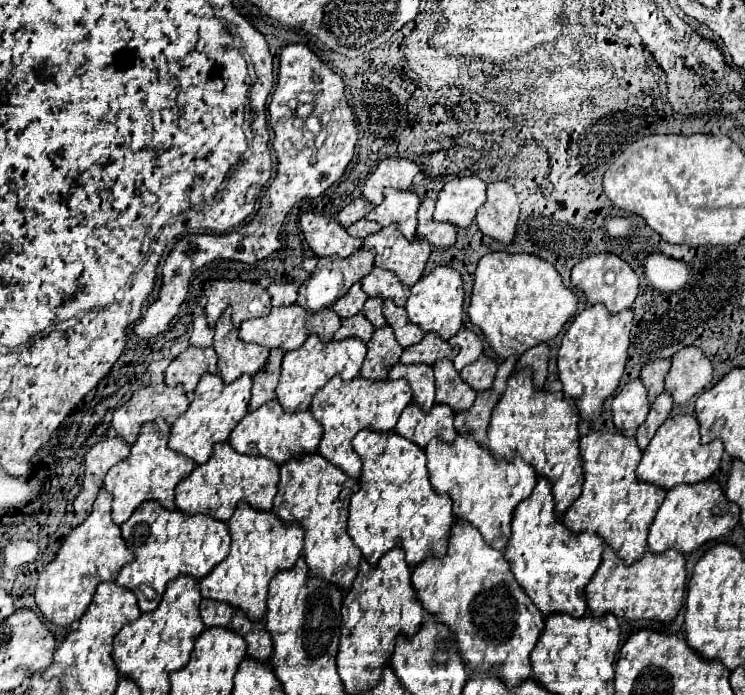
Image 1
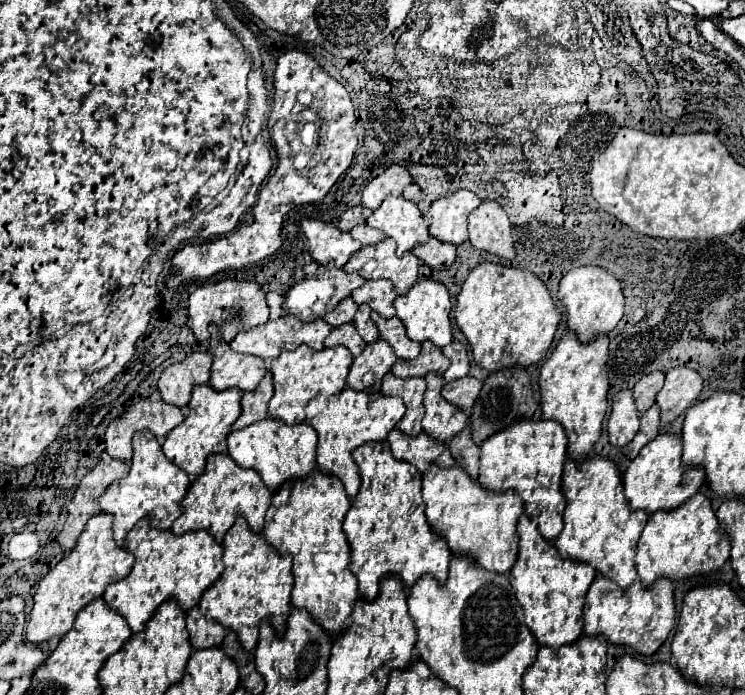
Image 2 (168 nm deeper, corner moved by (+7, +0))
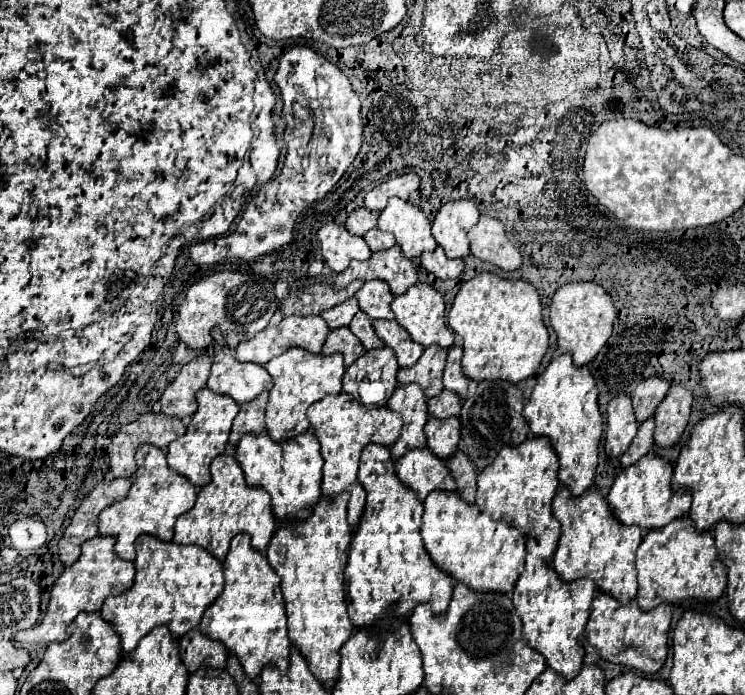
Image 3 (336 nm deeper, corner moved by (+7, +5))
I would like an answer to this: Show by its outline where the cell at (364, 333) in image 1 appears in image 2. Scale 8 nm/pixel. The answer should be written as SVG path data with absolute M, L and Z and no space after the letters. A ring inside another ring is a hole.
M353 322L343 324L339 328L333 328L331 334L325 338L325 346L337 346L337 344L347 346L355 356L359 356L361 350L365 348L365 340L359 338L359 332L353 326Z

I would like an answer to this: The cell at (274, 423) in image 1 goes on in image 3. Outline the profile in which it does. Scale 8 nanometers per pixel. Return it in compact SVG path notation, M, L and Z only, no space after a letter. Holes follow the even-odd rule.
M311 431L293 437L289 441L275 443L267 433L261 435L245 435L237 447L235 459L239 461L245 481L251 487L261 487L271 497L271 511L277 521L305 521L313 507L321 499L321 467L323 457L319 453L317 439Z

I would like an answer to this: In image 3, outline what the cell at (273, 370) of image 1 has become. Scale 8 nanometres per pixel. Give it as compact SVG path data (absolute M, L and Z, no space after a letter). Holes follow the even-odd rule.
M261 393L261 397L241 405L239 415L233 421L233 429L229 435L229 445L235 449L243 435L253 433L259 435L265 431L265 405L267 405L267 393Z

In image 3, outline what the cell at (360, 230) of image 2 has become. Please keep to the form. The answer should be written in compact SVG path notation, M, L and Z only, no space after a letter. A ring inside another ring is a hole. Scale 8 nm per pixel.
M371 229L369 233L365 233L363 239L371 247L371 251L385 251L385 249L391 249L395 245L395 237L391 233L385 233L379 229Z

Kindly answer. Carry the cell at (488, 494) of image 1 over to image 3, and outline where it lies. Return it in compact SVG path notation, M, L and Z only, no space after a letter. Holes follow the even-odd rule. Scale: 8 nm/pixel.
M433 491L425 499L421 537L433 563L477 593L509 593L513 591L525 567L525 539L507 521L485 517L477 505L467 505L457 493Z

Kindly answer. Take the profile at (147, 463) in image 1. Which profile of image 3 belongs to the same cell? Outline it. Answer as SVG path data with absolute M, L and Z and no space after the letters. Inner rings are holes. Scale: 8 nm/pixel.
M143 445L137 451L135 459L137 459L137 473L131 479L127 499L119 501L117 505L111 505L99 517L99 533L103 537L115 537L113 551L125 561L135 559L135 539L139 535L153 535L161 541L171 541L175 521L183 513L191 511L197 499L195 485L191 485L189 479L181 477L179 473L167 467L163 451L153 449L153 445Z

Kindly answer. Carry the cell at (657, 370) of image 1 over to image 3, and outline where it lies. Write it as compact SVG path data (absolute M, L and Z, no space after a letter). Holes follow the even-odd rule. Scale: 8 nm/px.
M659 377L645 379L645 381L641 381L641 385L637 385L631 399L633 399L635 417L639 423L643 423L645 419L655 415L655 409L659 407L659 403L667 395L667 391L669 391L669 383Z

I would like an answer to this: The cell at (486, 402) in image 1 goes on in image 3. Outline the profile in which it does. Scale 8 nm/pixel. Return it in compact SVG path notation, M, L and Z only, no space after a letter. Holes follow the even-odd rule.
M457 449L457 453L453 457L449 457L445 461L449 465L449 473L451 477L455 479L457 483L457 493L459 497L469 503L469 505L475 505L475 491L477 491L477 471L473 467L473 463L469 461L469 457Z

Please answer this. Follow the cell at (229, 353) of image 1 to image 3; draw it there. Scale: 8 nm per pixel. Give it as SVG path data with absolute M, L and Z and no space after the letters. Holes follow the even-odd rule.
M213 329L213 367L207 387L213 393L227 395L237 403L253 401L263 391L271 389L271 377L265 367L253 363L239 363L233 351L225 345L221 331Z

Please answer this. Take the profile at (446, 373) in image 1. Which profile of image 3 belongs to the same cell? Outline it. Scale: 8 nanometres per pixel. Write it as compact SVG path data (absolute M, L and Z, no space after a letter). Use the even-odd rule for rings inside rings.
M429 417L425 425L427 447L441 459L451 457L459 445L459 425L461 423L457 421L457 417L447 417L447 419Z

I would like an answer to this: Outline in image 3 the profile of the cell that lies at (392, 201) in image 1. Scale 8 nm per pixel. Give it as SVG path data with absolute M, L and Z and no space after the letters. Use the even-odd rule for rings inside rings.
M391 197L389 205L379 215L377 227L393 233L403 255L409 259L437 247L437 241L431 237L431 223L427 215L409 201Z

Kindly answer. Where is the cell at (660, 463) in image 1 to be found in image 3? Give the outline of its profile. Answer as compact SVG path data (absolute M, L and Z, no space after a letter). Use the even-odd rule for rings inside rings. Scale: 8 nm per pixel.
M647 455L645 459L637 461L629 469L623 469L617 475L607 495L609 509L613 511L617 521L621 521L621 525L639 525L643 531L661 529L671 521L685 517L691 507L691 497L689 493L671 493L671 477L673 467L667 461L657 455Z

